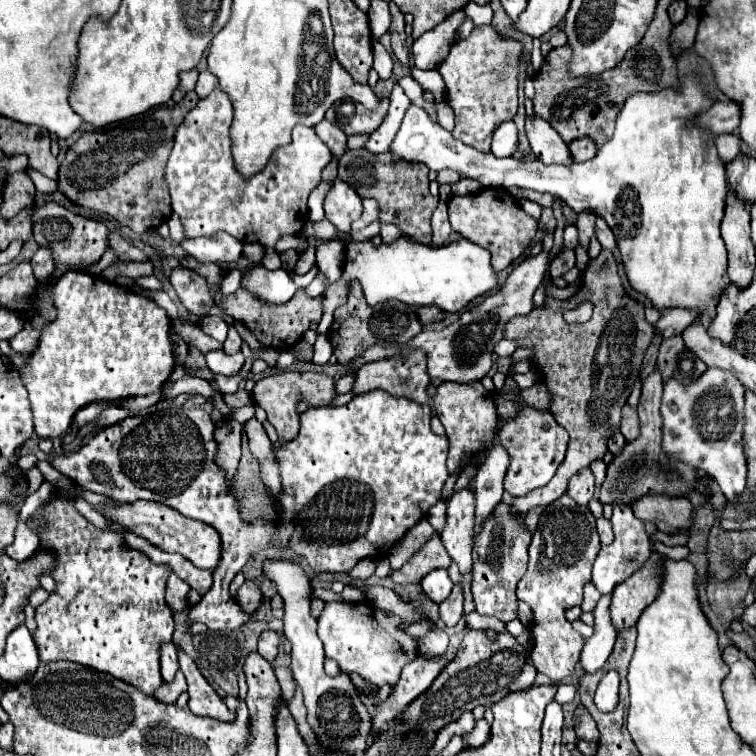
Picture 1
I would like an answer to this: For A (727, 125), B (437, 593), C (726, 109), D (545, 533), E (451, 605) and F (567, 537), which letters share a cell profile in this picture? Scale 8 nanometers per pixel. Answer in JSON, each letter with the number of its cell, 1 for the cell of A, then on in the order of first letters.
{"A":1,"B":2,"C":1,"D":3,"E":4,"F":3}

